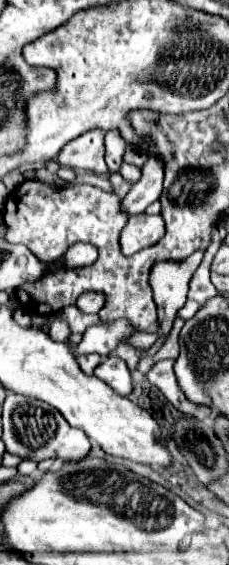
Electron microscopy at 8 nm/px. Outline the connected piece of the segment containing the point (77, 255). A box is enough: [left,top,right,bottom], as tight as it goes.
[67,243,99,267]

